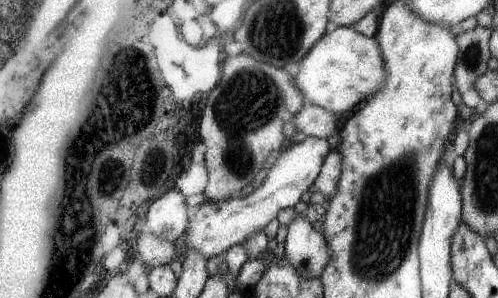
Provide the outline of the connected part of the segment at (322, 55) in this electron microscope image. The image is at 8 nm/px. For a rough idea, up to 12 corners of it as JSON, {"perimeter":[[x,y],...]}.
{"perimeter":[[339,26],[292,67],[304,104],[345,113],[381,90],[377,40]]}

